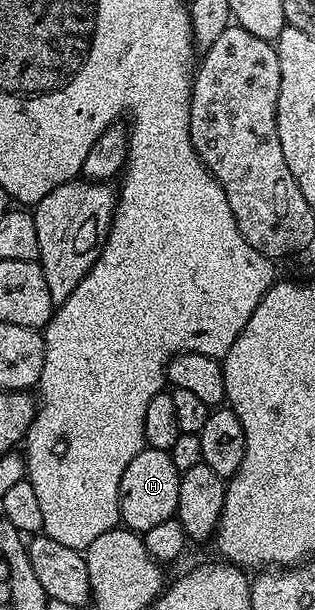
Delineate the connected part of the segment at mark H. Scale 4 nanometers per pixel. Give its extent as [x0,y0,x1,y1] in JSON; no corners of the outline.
[118,448,180,532]

